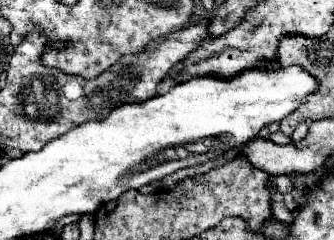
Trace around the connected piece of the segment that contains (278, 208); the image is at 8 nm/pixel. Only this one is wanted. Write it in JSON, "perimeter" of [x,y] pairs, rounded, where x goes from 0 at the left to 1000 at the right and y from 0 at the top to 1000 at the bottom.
{"perimeter":[[[820,825],[820,842],[814,842],[808,858],[814,858],[814,900],[820,900],[826,917],[838,917],[838,925],[850,925],[850,933],[874,933],[880,900],[874,900],[874,883],[862,883],[862,867],[850,858],[850,842],[844,842],[838,825]]]}

